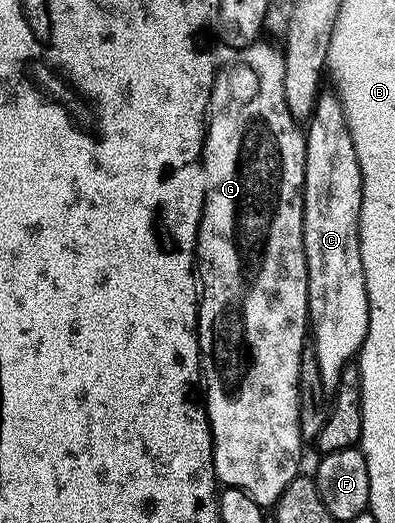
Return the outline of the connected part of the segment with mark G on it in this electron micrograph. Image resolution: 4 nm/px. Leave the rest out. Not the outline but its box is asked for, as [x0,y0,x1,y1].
[195,42,309,506]

